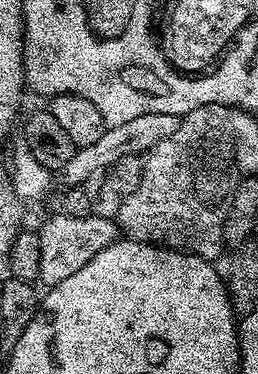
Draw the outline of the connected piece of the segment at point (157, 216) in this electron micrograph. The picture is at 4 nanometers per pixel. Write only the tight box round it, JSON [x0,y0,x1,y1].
[117,103,237,260]

